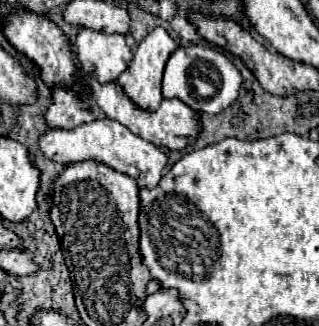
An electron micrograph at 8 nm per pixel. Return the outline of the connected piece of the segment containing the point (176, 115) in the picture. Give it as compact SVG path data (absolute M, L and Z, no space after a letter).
M84 72L84 82L90 86L92 90L92 100L100 106L100 110L112 118L118 120L120 124L124 124L126 128L130 128L136 136L168 148L168 150L184 150L186 146L192 146L200 134L200 118L196 116L196 112L192 108L188 108L184 102L180 100L162 100L160 108L156 112L144 112L138 106L134 106L120 90L120 86L116 82L110 84L98 84L90 74Z

